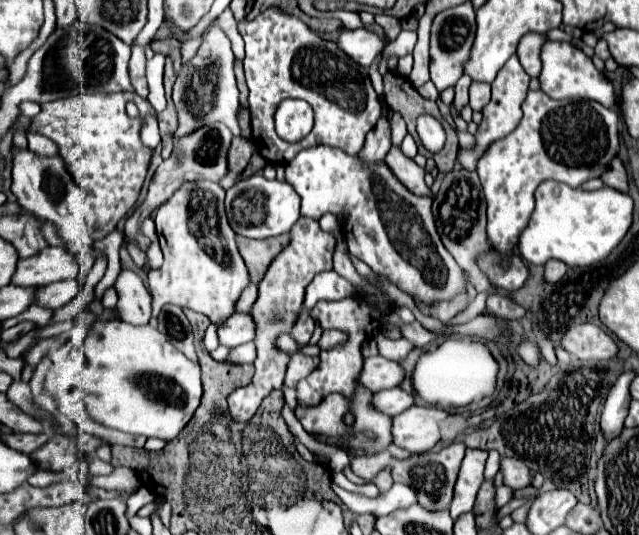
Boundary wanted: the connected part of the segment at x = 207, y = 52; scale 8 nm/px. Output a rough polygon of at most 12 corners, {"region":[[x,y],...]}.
{"region":[[219,26],[173,86],[181,136],[221,122],[241,136],[229,38]]}

